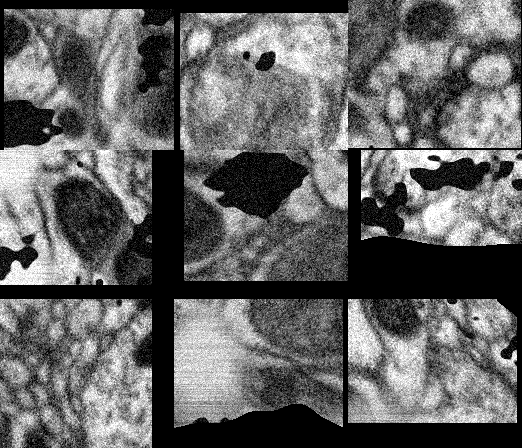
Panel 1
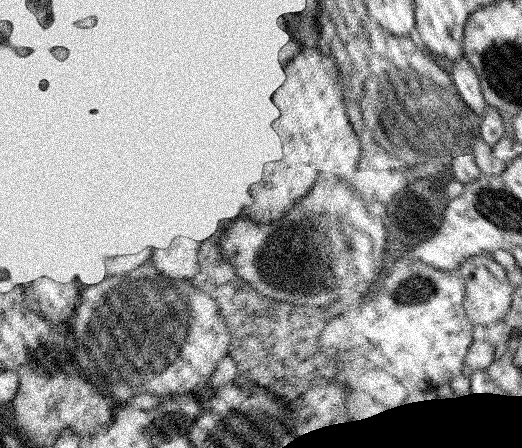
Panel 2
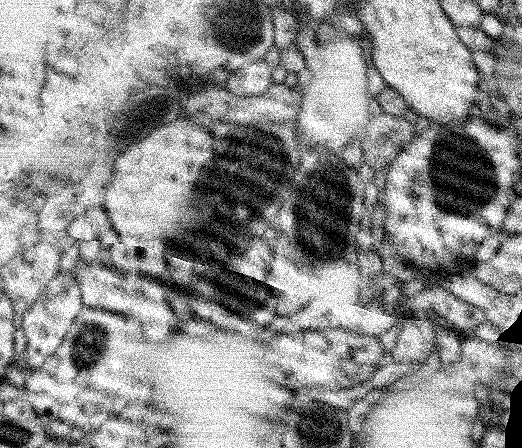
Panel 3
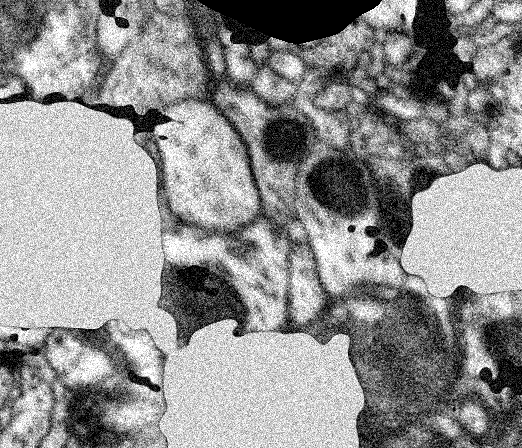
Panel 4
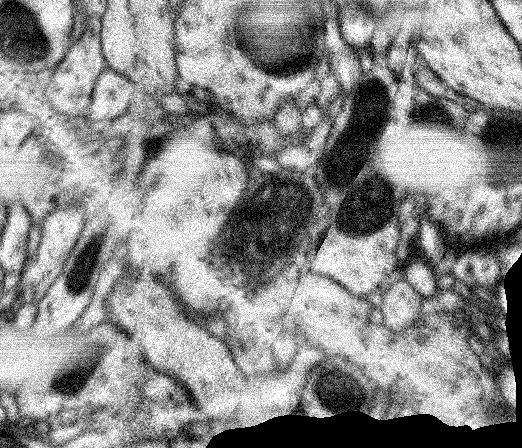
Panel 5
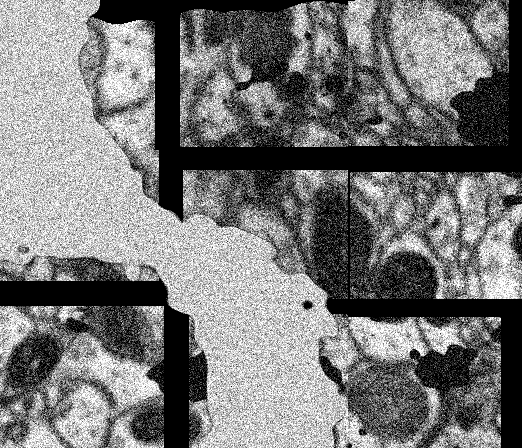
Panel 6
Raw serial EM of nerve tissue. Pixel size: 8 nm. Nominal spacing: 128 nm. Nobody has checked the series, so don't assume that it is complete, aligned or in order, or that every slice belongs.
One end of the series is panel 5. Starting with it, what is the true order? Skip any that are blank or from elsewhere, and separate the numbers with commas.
5, 3, 6, 2, 1, 4

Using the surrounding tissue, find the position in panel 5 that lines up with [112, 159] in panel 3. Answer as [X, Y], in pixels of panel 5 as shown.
[149, 151]

